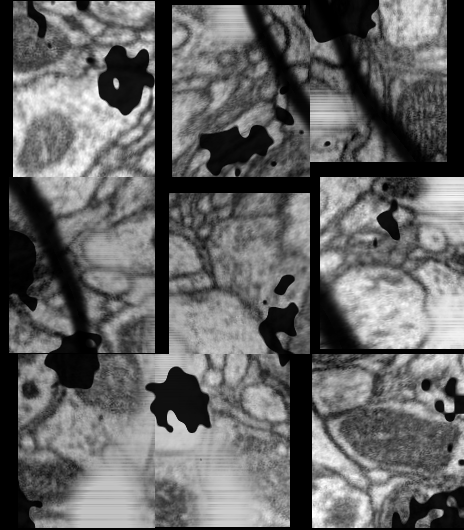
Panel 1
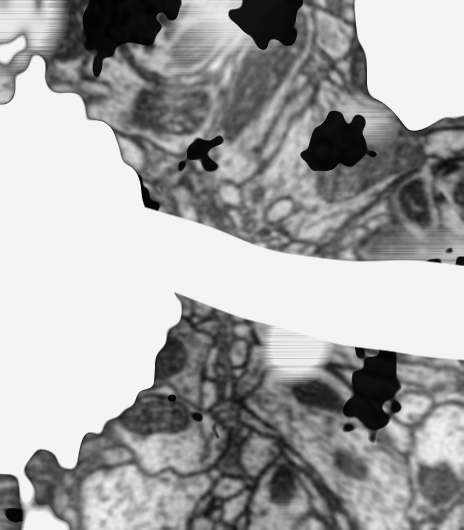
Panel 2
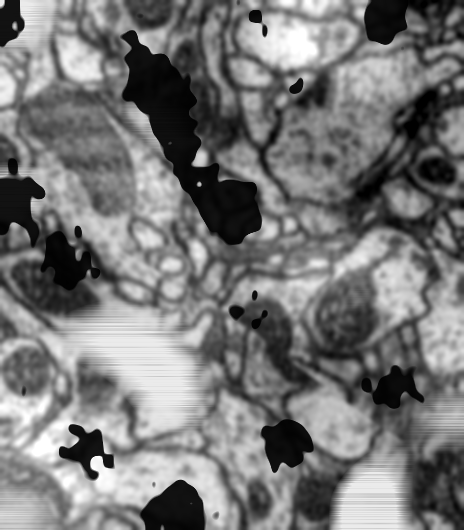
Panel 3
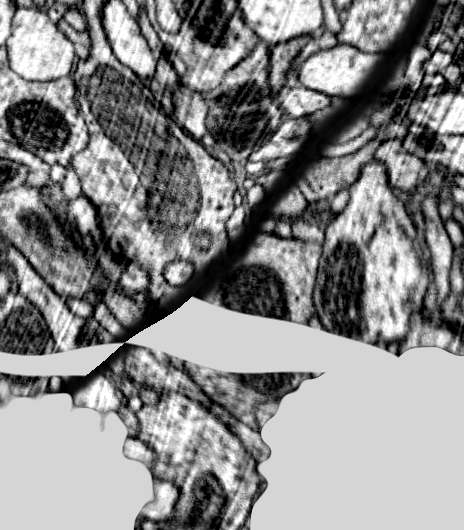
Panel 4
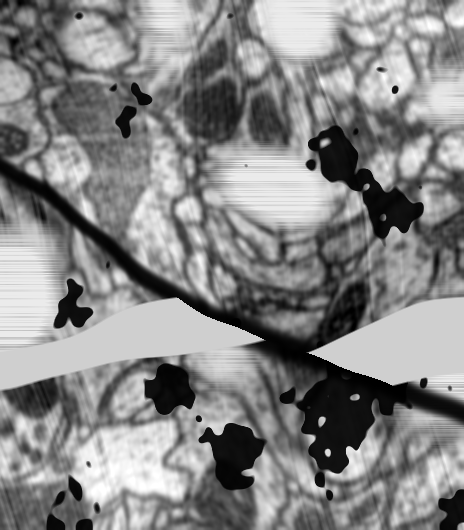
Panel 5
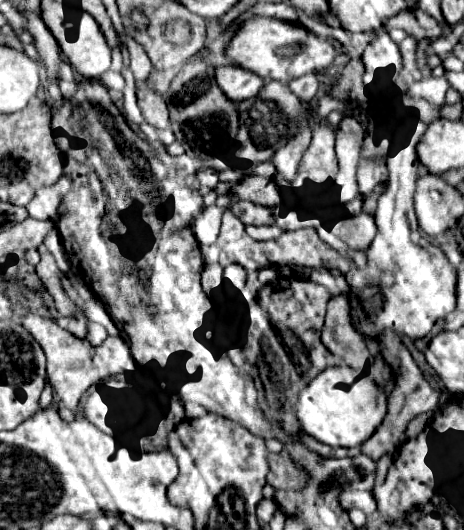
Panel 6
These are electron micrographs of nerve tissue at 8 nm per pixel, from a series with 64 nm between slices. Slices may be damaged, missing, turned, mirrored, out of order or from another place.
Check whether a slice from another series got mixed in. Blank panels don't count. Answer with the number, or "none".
none

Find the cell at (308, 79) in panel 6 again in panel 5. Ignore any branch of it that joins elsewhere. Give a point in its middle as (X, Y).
(298, 113)

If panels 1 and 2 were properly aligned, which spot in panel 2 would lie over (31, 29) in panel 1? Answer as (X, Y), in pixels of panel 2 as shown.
(450, 490)

